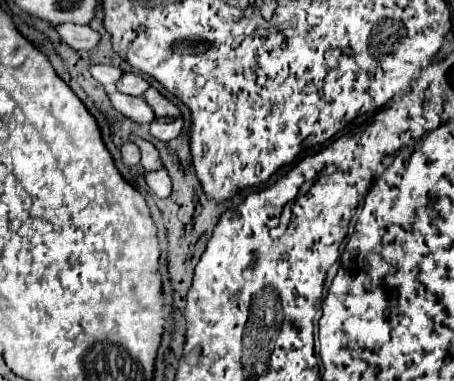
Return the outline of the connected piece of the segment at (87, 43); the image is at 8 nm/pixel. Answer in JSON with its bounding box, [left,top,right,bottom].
[57,24,101,50]

